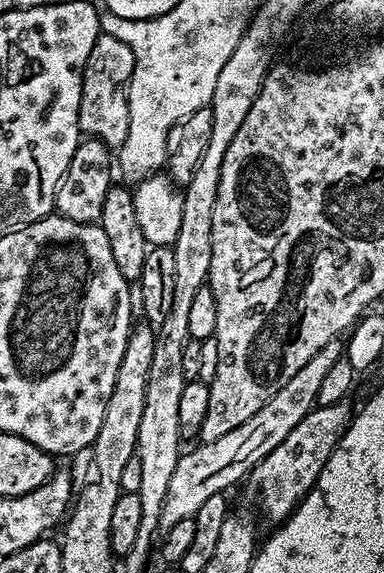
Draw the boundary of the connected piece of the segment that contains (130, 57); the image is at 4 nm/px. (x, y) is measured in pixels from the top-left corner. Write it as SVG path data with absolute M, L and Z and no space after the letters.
M101 33L94 48L90 48L90 56L86 56L86 64L82 72L82 96L78 108L78 124L81 135L102 140L110 148L118 148L124 143L126 132L130 132L128 86L132 83L135 63L134 52L130 52L130 44L122 44L122 40L118 40L118 36Z

